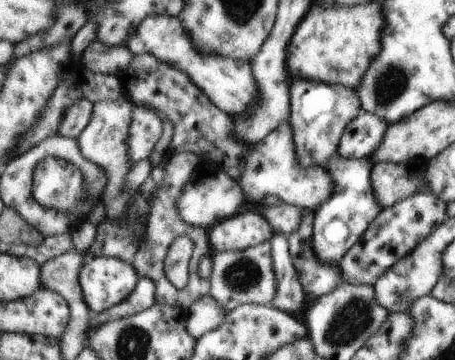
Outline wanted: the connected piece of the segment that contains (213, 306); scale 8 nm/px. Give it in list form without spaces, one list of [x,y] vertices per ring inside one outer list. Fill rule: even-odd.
[[[210,294],[196,300],[188,310],[188,331],[196,338],[218,329],[227,317],[226,309]]]

